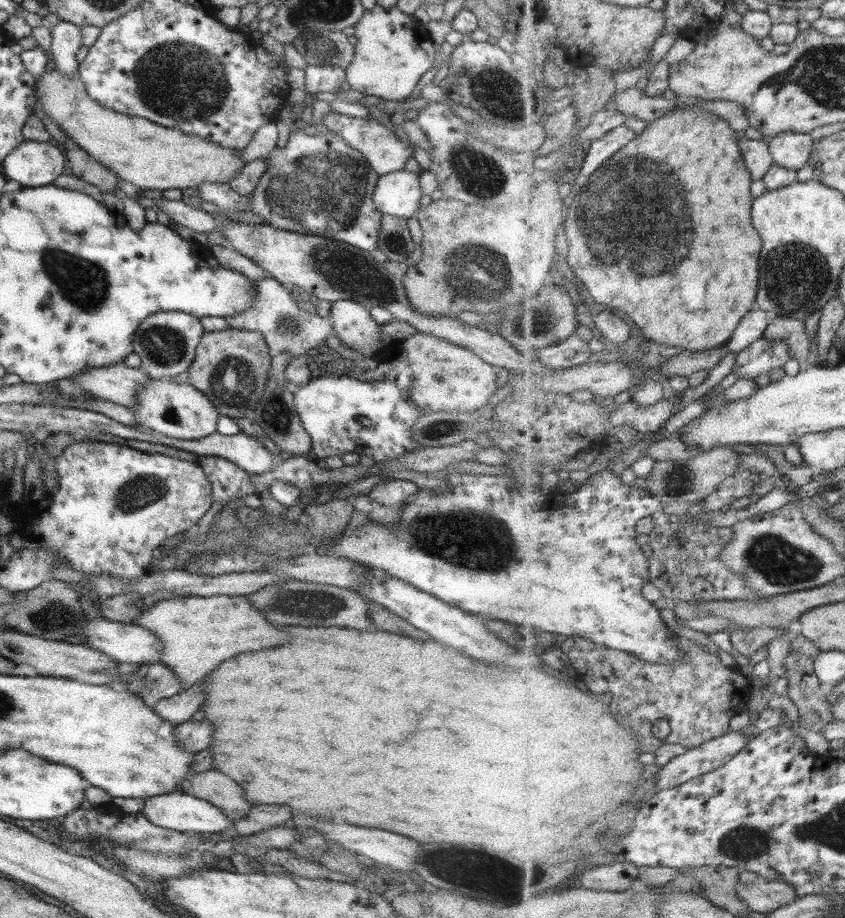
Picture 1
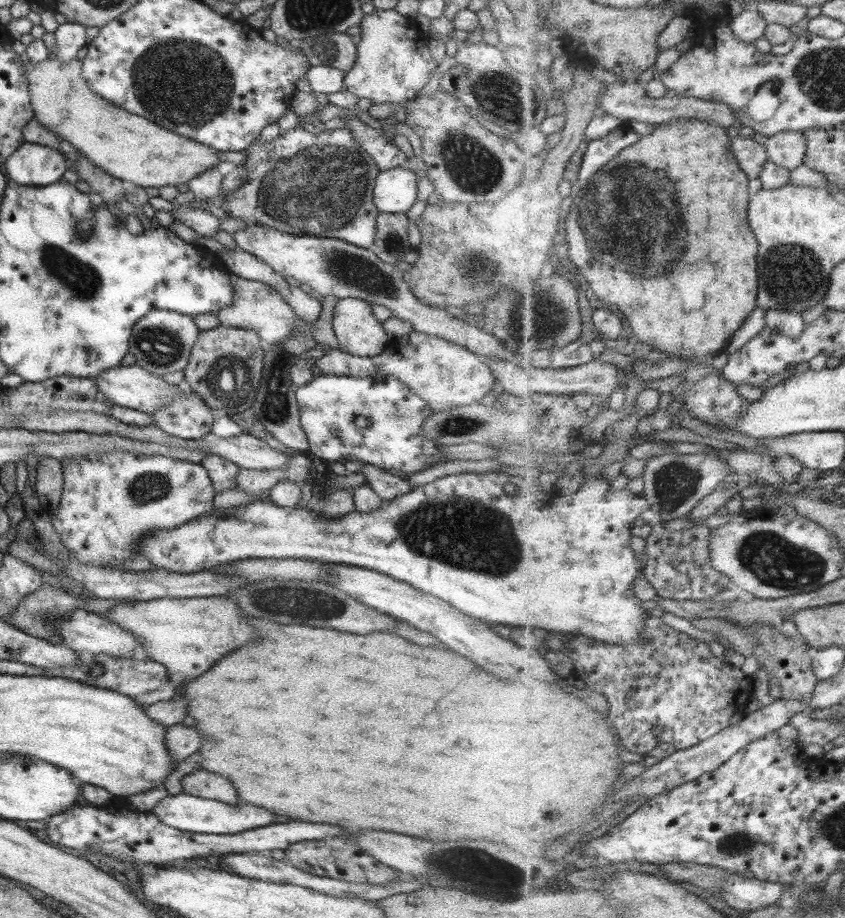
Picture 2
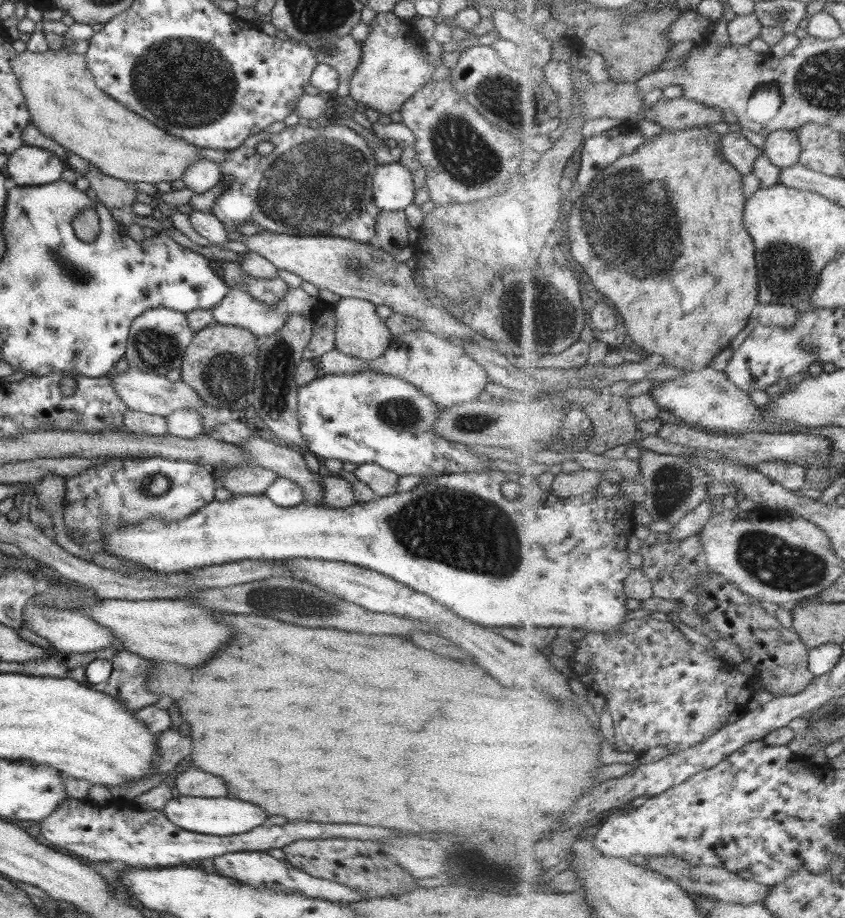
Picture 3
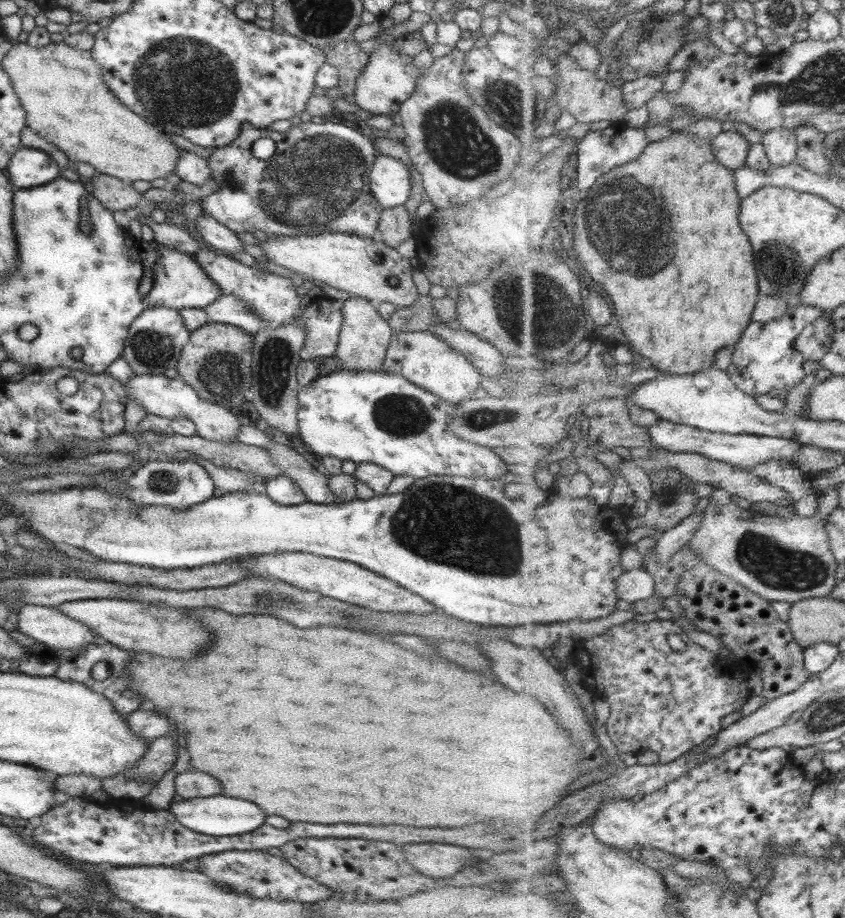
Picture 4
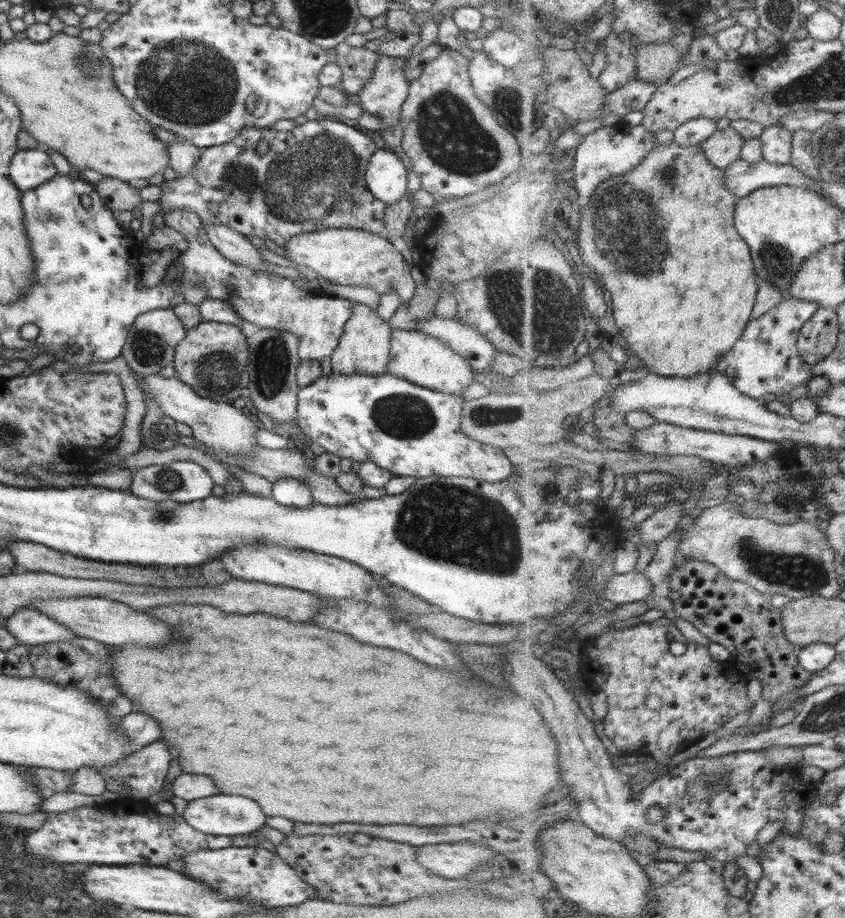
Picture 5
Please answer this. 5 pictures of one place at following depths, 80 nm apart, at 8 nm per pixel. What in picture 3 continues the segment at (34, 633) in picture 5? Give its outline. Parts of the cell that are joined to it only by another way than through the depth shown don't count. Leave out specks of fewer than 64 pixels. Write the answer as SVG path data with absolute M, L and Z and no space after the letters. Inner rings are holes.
M27 604L22 614L23 626L28 627L37 636L45 638L52 650L63 653L88 653L102 648L120 648L114 636L106 628L93 622L83 611L57 609L55 607L38 607Z

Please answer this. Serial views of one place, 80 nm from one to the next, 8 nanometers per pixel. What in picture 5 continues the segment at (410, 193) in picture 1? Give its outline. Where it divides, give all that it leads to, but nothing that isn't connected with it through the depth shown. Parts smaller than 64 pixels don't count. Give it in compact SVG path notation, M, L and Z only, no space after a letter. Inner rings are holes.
M375 149L369 156L367 166L364 168L364 181L367 190L375 200L383 202L386 206L401 200L406 190L407 172L397 154L391 151Z

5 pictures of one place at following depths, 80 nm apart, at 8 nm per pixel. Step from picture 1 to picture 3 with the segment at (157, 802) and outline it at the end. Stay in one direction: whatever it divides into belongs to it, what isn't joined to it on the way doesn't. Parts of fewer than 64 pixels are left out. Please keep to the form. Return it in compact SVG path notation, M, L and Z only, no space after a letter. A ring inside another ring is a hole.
M181 796L173 798L162 808L163 814L170 823L182 828L184 831L197 832L197 834L211 834L211 836L229 836L249 832L259 826L267 816L261 808L241 802L219 797L193 797Z

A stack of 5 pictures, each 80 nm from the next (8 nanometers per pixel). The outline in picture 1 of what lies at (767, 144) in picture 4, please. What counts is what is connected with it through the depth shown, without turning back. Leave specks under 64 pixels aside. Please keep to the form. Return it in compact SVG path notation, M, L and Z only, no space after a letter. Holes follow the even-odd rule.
M787 131L772 137L768 145L775 163L799 171L811 160L814 141L810 134Z

